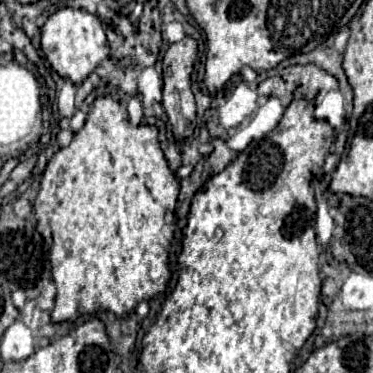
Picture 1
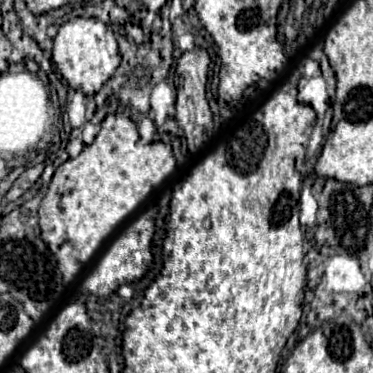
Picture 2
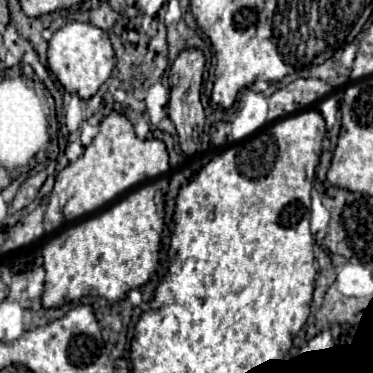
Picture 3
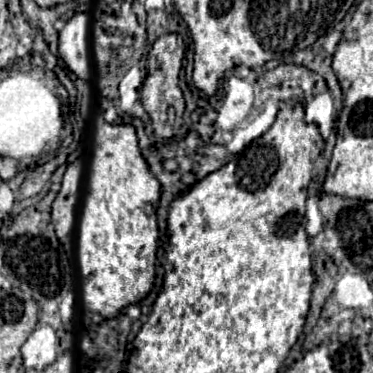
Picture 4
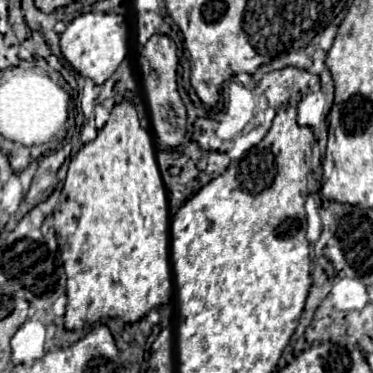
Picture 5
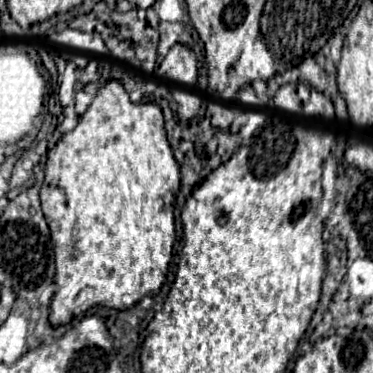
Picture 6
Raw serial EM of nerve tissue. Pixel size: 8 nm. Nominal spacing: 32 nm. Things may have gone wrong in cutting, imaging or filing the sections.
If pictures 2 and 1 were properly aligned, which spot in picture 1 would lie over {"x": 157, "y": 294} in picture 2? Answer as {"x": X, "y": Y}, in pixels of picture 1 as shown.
{"x": 172, "y": 308}

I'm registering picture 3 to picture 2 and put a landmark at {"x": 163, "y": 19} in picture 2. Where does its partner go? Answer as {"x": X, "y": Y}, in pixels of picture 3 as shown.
{"x": 158, "y": 23}

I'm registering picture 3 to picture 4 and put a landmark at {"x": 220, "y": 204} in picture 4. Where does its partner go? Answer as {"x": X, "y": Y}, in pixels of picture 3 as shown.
{"x": 223, "y": 191}

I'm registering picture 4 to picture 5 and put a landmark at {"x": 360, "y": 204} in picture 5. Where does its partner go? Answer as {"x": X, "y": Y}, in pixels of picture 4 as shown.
{"x": 360, "y": 198}

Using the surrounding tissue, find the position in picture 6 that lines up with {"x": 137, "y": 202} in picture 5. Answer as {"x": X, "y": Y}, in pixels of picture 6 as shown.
{"x": 126, "y": 181}

